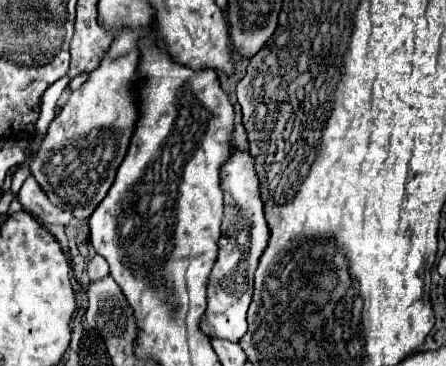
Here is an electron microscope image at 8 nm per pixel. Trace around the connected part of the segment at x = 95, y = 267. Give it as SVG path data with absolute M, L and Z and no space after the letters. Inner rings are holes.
M91 255L87 261L87 273L89 273L89 279L101 279L109 273L109 265L99 255Z

